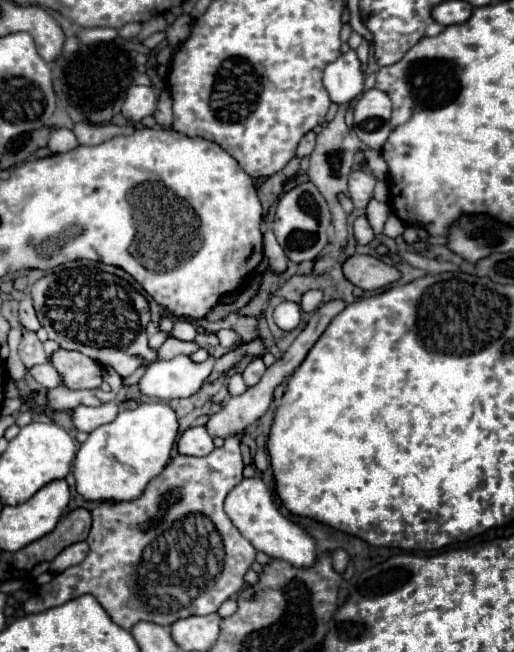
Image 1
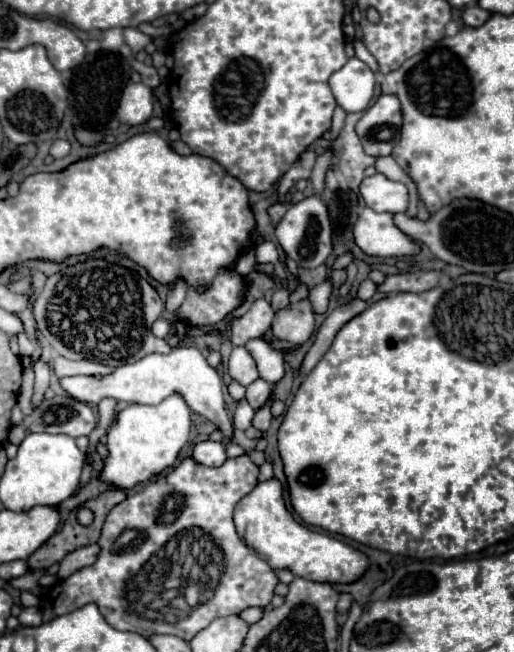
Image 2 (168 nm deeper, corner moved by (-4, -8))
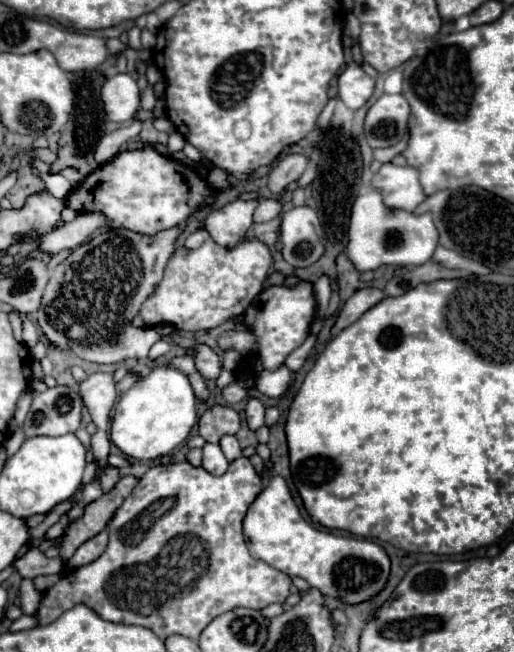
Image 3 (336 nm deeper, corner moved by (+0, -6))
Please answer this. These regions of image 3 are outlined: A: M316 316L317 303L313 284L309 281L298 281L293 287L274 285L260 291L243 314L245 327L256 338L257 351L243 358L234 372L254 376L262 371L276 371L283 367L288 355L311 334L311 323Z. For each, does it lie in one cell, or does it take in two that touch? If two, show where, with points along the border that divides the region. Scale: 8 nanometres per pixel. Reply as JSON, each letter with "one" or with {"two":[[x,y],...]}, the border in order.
{"A":"one"}

